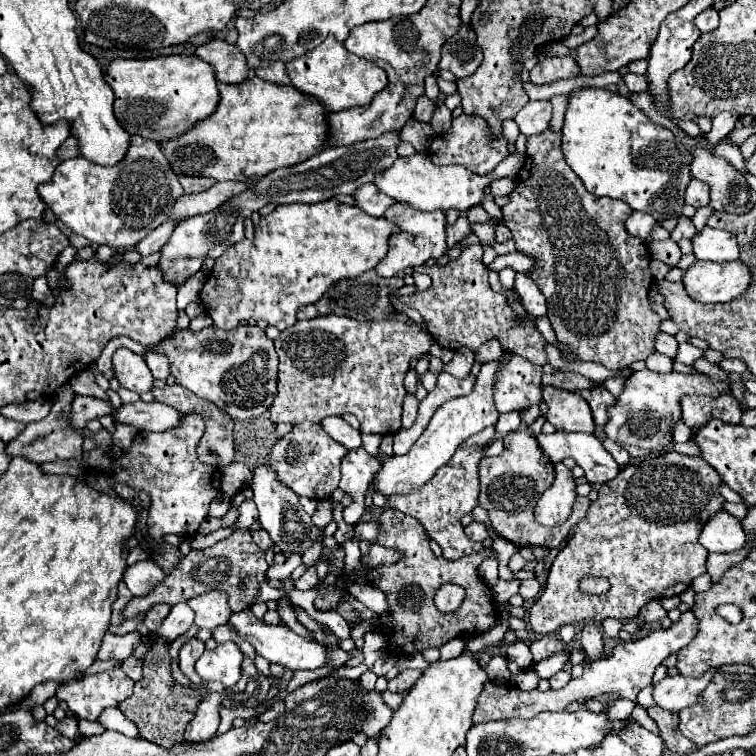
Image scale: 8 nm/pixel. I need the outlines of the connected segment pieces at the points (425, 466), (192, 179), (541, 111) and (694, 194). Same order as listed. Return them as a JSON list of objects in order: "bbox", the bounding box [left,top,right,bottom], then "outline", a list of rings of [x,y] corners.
[{"bbox":[375,354,507,494],"outline":[[[503,354],[503,358],[499,358],[499,360],[485,362],[481,366],[475,388],[469,396],[453,398],[453,400],[445,402],[441,408],[437,408],[429,426],[425,428],[423,436],[413,444],[413,448],[405,456],[391,456],[381,466],[381,470],[377,472],[377,478],[375,478],[375,490],[379,490],[381,494],[407,494],[407,492],[421,488],[425,482],[429,482],[429,478],[437,472],[437,468],[441,468],[455,454],[455,450],[469,436],[485,430],[487,426],[497,424],[499,412],[493,402],[493,386],[495,386],[495,376],[499,372],[499,366],[505,362],[505,358],[507,358],[507,354]]]},{"bbox":[179,176,215,194],"outline":[[[181,176],[179,182],[181,182],[185,194],[203,192],[203,190],[209,190],[215,184],[211,178],[201,178],[201,176]]]},{"bbox":[515,100,551,136],"outline":[[[529,100],[515,116],[515,122],[519,124],[519,130],[525,136],[535,136],[535,134],[545,132],[551,122],[551,102],[549,100],[539,100],[539,102]]]},{"bbox":[685,180,709,208],"outline":[[[691,180],[685,192],[685,200],[687,204],[691,204],[693,208],[703,208],[709,206],[709,186],[705,182],[699,180]]]}]

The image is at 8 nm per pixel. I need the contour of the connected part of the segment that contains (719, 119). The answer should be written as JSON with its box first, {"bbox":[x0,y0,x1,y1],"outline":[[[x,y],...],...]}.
{"bbox":[705,111,740,144],"outline":[[[734,111],[720,113],[712,119],[712,128],[705,137],[712,144],[717,144],[733,130],[739,117],[740,115]]]}

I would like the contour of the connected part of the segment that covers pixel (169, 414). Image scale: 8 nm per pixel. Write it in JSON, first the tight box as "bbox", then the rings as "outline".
{"bbox":[115,402,181,432],"outline":[[[135,402],[135,404],[123,404],[115,416],[115,424],[129,424],[135,426],[139,432],[163,432],[177,428],[181,422],[181,414],[165,404],[159,402]]]}

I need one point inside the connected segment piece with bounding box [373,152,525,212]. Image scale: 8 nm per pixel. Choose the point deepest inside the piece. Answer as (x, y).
(416, 180)

